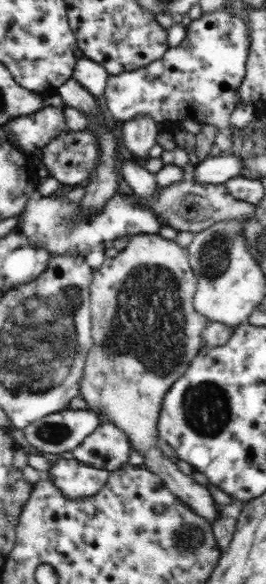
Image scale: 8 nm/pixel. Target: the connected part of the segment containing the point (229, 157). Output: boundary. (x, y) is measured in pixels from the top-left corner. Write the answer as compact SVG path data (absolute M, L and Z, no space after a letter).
M227 152L200 161L192 174L199 184L224 184L230 178L239 176L241 167L240 156Z

